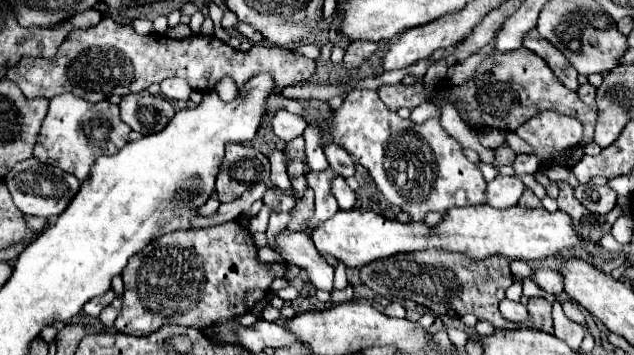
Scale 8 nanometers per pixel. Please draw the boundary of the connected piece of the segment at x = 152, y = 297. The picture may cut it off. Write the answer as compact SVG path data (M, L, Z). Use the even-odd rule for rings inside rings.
M239 222L211 228L173 232L153 240L141 254L133 254L123 270L123 310L115 330L131 336L147 336L165 324L205 330L219 320L249 312L267 292L271 280L285 276L287 264L259 264L251 234Z

